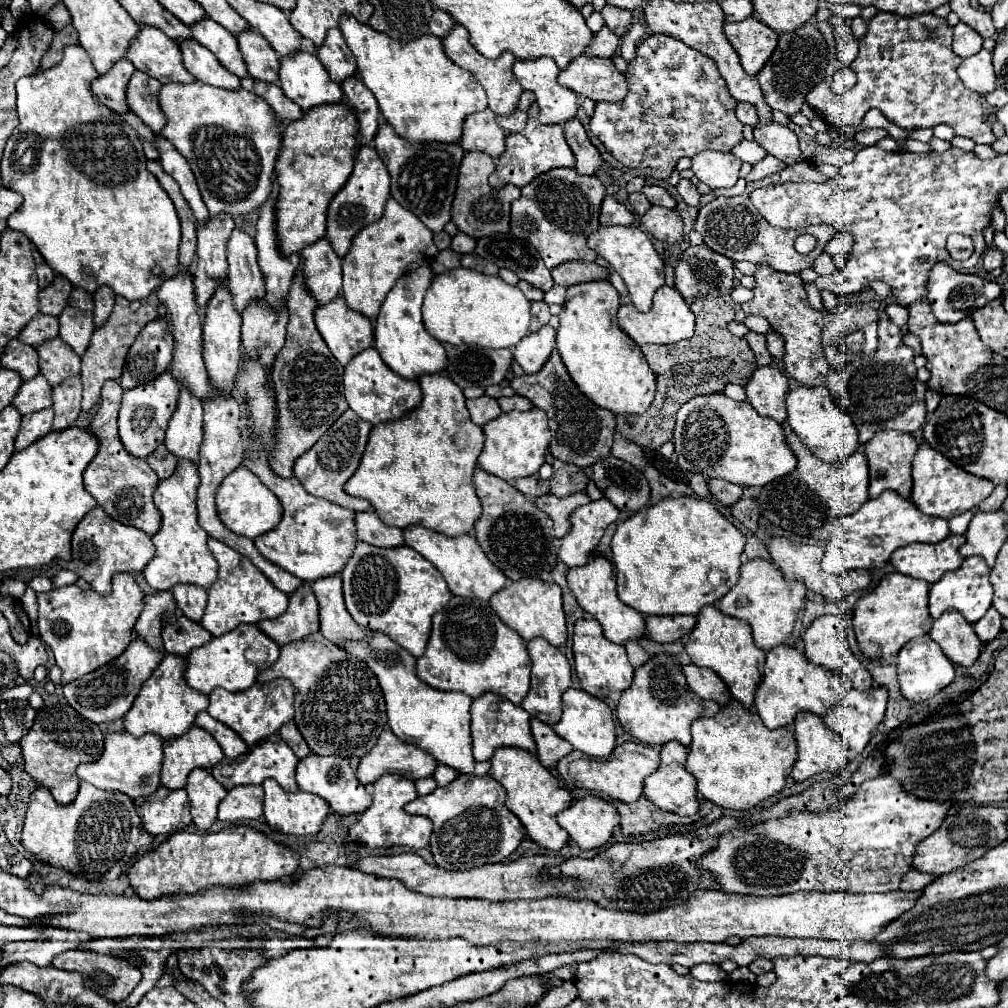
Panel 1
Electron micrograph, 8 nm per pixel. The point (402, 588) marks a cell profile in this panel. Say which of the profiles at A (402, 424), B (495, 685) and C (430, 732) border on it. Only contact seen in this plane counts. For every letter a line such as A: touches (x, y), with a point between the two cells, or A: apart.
A: touches (384, 522)
B: touches (431, 627)
C: touches (393, 641)

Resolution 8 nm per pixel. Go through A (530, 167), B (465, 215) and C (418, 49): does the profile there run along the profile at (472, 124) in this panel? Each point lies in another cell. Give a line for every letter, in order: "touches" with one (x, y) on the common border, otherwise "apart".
A: touches (505, 147)
B: touches (481, 152)
C: touches (465, 119)

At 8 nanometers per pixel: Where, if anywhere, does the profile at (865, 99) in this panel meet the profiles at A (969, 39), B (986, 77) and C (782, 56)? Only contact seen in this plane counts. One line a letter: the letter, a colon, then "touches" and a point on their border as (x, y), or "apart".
A: touches (951, 46)
B: touches (964, 84)
C: touches (828, 58)

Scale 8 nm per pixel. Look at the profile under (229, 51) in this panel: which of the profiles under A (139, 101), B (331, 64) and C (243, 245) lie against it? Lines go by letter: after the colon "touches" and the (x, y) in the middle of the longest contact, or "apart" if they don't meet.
A: apart
B: apart
C: apart

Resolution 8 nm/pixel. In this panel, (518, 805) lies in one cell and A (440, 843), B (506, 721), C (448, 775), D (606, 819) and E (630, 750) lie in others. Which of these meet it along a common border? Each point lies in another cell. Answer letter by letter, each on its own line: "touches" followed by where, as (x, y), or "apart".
A: touches (506, 806)
B: touches (514, 747)
C: apart
D: touches (559, 823)
E: touches (558, 777)

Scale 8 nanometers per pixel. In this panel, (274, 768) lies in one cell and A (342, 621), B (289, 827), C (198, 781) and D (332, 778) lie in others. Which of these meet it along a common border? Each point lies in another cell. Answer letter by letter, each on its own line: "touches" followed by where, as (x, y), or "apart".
A: apart
B: touches (279, 785)
C: touches (217, 780)
D: touches (295, 777)

